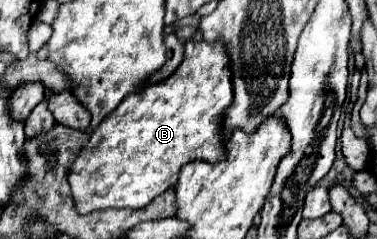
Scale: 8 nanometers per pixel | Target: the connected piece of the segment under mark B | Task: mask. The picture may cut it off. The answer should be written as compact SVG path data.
M188 40L184 44L184 60L170 78L126 96L120 108L98 128L90 130L88 144L82 146L80 156L68 170L76 212L144 208L176 184L184 164L192 160L222 160L222 116L230 102L232 78L224 44Z

